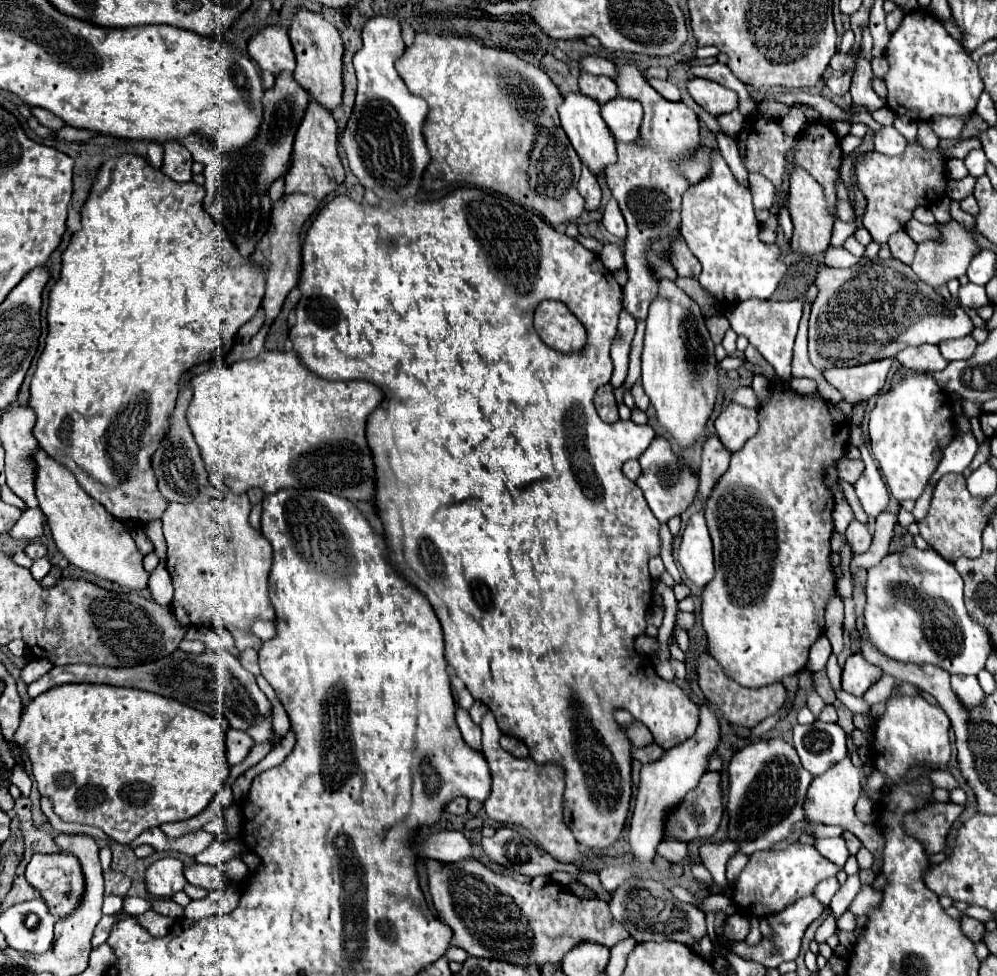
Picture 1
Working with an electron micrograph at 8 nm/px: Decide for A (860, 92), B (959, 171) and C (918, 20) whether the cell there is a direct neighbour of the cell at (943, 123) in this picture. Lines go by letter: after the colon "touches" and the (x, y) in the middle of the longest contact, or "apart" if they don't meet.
A: apart
B: apart
C: touches (950, 116)

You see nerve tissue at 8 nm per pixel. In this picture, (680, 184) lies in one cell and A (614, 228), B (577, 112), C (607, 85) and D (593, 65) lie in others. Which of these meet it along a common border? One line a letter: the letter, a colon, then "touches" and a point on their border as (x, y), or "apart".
A: touches (622, 216)
B: touches (616, 159)
C: touches (616, 87)
D: touches (616, 72)

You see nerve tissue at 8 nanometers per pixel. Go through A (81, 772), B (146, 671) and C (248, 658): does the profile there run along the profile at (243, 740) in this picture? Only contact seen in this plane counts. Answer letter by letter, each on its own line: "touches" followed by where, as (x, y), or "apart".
A: touches (226, 754)
B: touches (244, 732)
C: apart

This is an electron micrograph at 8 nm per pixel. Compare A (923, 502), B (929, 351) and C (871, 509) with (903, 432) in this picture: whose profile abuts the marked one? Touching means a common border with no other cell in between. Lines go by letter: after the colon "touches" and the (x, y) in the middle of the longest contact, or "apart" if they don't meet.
A: touches (922, 491)
B: touches (920, 371)
C: touches (880, 472)

